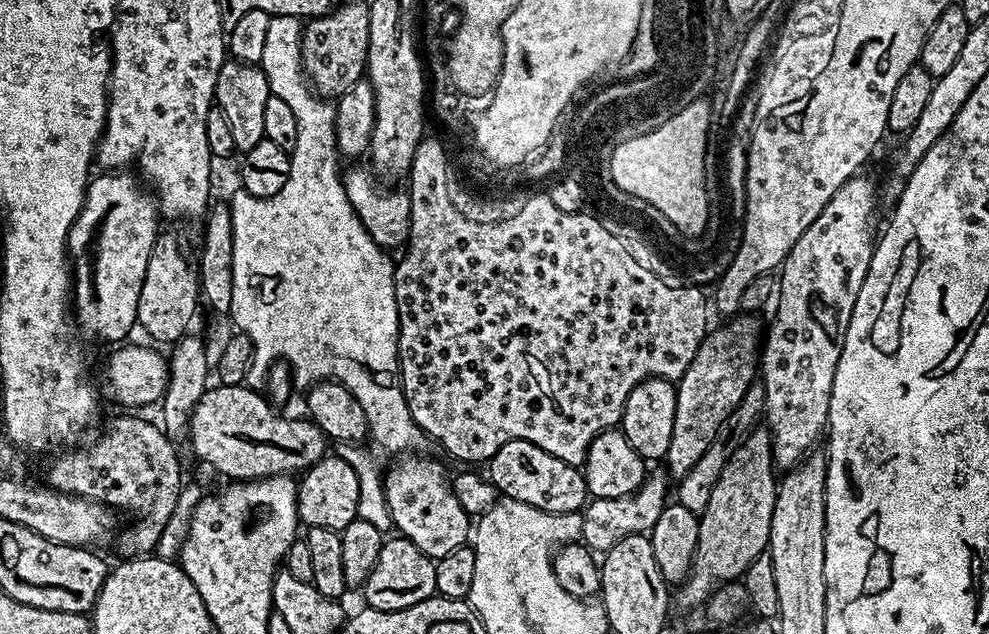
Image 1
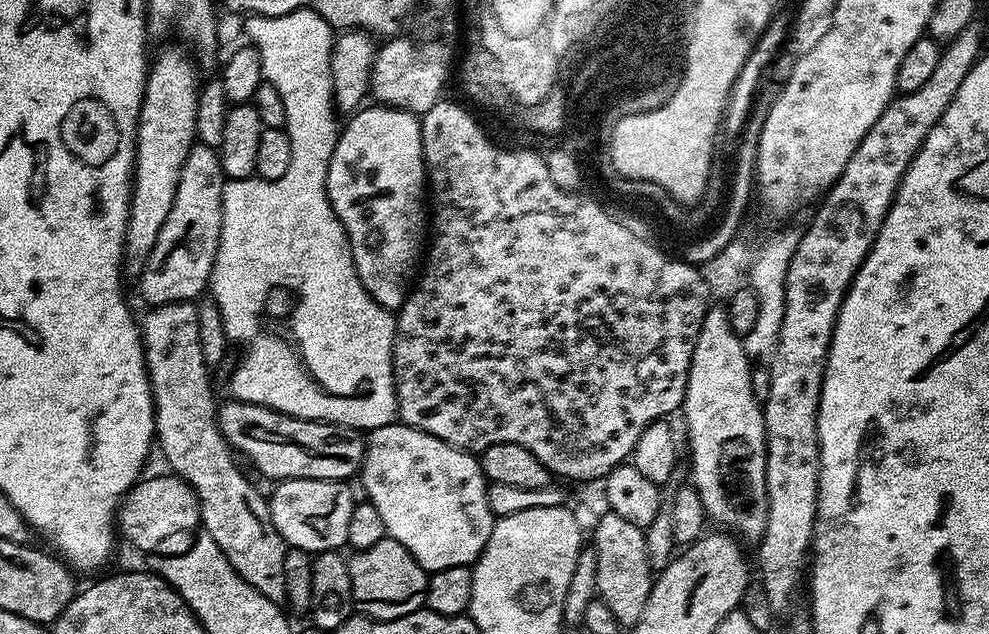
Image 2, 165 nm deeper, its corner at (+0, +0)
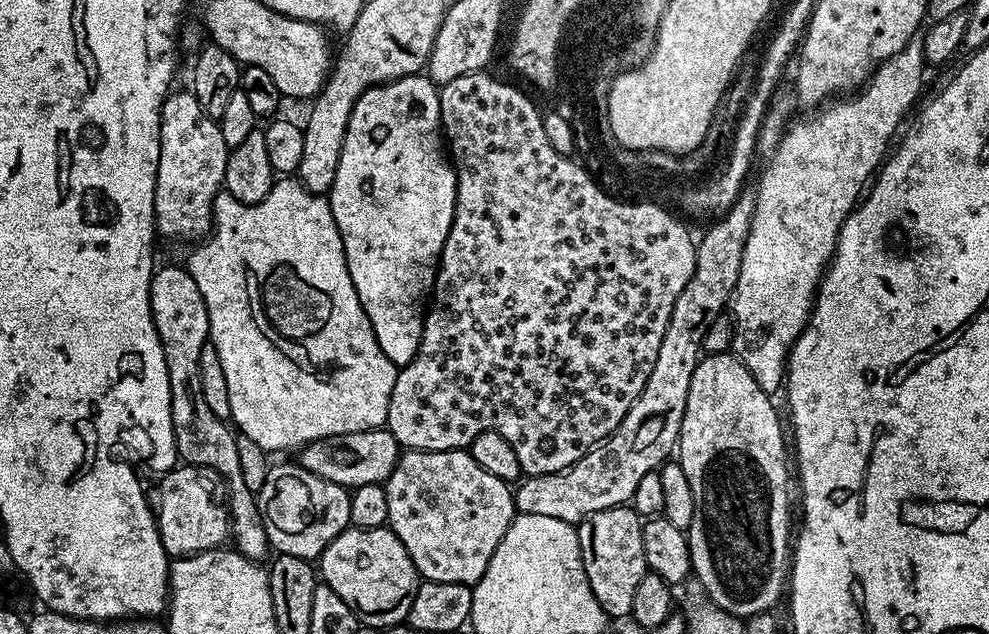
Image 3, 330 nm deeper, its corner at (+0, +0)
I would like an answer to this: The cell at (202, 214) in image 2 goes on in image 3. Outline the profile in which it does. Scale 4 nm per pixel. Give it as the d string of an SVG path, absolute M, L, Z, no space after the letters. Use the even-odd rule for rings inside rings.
M191 90L173 91L165 98L160 111L160 153L154 186L156 231L163 239L196 242L211 233L212 204L224 186L229 151L219 123L198 106Z

